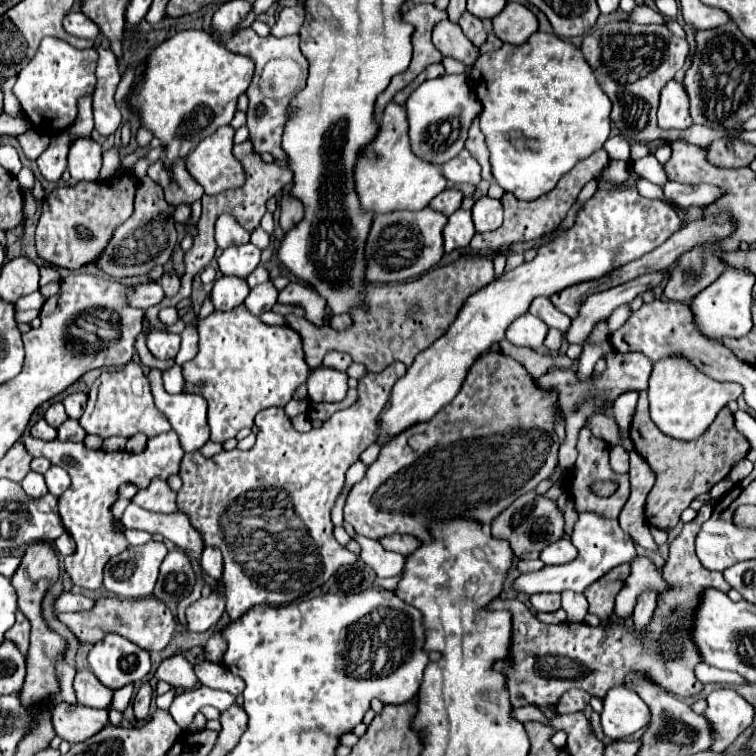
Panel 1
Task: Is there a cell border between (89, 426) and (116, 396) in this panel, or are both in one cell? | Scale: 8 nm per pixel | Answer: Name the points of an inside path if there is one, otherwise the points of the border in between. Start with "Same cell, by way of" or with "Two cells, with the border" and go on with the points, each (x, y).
Same cell, by way of (106, 412)

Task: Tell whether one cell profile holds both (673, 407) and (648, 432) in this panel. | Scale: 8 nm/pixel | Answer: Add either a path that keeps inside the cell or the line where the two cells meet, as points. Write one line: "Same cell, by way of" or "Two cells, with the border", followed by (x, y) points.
Two cells, with the border (647, 390), (649, 414), (656, 427), (662, 433), (685, 442), (692, 442), (694, 439), (698, 439)

